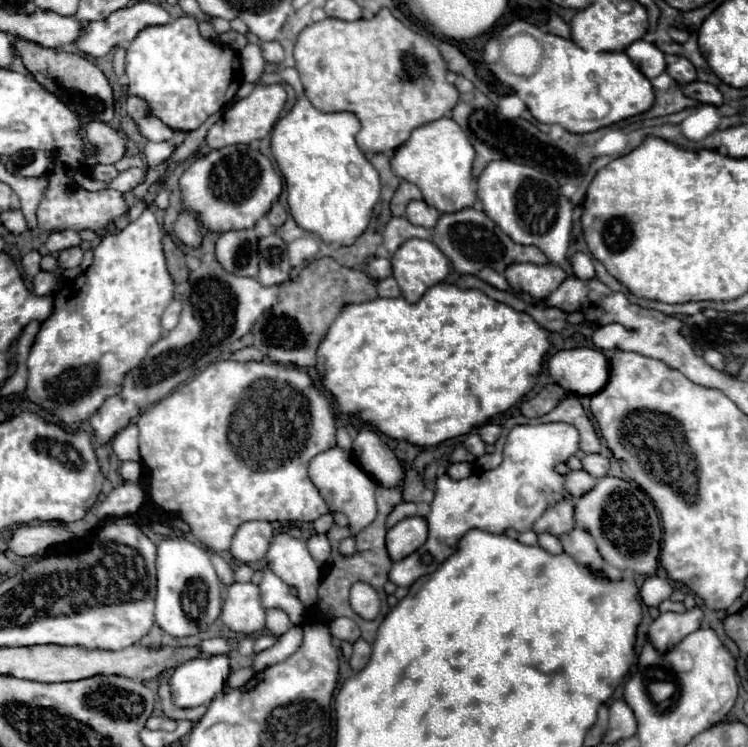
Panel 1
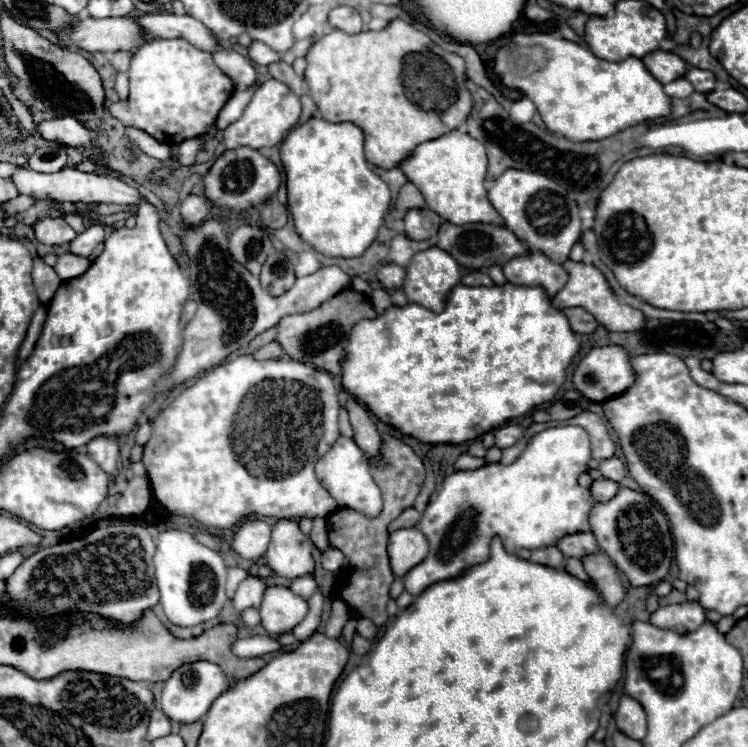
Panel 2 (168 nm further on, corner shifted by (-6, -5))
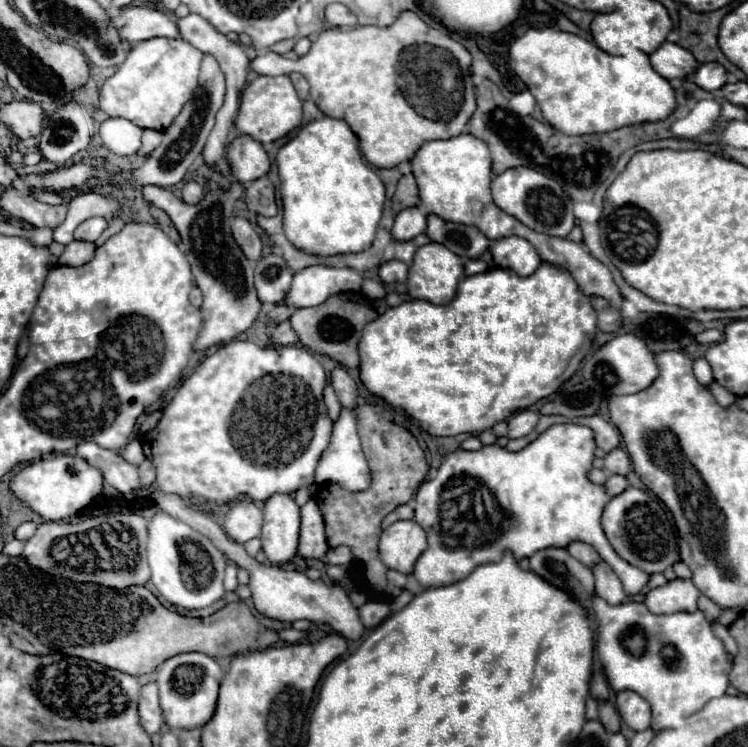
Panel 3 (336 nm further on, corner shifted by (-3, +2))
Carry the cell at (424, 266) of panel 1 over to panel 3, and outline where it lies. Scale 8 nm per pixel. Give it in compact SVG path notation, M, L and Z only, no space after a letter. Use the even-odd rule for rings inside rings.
M440 243L420 247L408 269L408 295L430 303L450 303L458 281L462 279L462 263L456 253Z

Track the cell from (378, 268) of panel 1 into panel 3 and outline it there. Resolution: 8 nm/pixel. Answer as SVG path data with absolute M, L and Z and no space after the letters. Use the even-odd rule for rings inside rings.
M386 261L380 265L380 279L384 283L404 283L406 281L406 275L408 275L408 267L402 263L402 261Z

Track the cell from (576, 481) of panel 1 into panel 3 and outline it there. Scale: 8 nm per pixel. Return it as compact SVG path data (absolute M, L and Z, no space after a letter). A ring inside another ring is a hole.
M610 475L608 481L604 483L604 489L606 489L606 493L608 493L610 497L622 493L626 487L628 487L628 481L626 481L622 475Z

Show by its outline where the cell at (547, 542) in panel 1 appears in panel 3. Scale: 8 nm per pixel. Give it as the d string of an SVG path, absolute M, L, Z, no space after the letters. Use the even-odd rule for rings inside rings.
M592 597L598 627L598 655L614 691L630 689L652 707L650 729L674 729L684 717L698 713L710 699L722 697L728 689L732 655L712 633L712 623L702 611L652 615L644 603L608 605L602 597Z

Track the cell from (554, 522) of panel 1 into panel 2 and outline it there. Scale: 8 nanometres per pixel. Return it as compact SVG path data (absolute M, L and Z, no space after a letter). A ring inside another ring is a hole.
M571 534L571 536L565 536L563 540L559 540L557 548L565 556L573 556L573 558L579 558L579 560L589 556L589 554L599 552L599 544L597 544L593 534Z

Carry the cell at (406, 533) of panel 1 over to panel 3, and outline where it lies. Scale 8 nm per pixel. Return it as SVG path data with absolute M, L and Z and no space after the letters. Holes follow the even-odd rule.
M396 521L382 531L380 559L388 569L412 573L416 559L426 549L426 533L416 521Z

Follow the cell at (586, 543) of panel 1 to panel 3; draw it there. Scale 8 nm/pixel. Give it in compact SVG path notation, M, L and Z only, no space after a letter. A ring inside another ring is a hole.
M600 561L600 563L596 563L592 567L592 573L594 573L594 579L596 579L596 593L604 601L608 601L610 605L620 605L626 595L624 595L620 579L610 569L610 565L604 563L604 561Z

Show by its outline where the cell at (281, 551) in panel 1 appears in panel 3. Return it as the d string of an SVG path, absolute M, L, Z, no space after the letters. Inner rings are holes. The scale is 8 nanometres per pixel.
M272 495L264 505L262 549L274 565L292 561L298 553L300 539L300 509L292 495Z

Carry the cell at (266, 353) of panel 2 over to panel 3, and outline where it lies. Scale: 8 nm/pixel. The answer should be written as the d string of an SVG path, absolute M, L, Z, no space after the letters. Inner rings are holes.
M288 321L280 323L280 325L276 327L276 331L272 333L272 343L274 343L274 345L294 345L296 341L298 341L298 337L296 337L296 333L292 331L292 327L290 327Z

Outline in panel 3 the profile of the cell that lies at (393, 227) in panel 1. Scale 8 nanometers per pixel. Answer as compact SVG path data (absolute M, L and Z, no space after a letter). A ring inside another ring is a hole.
M424 233L418 235L418 237L414 237L414 239L410 239L410 241L394 241L394 249L396 249L394 257L398 261L404 261L406 265L410 265L416 249L422 247L422 245L426 245L426 243L430 243L430 241L428 241L428 235L424 235Z

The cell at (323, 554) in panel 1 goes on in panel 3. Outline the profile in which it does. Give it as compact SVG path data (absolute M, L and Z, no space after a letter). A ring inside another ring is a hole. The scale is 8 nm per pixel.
M334 547L334 549L328 549L326 557L324 557L330 565L346 565L352 561L352 553L348 547Z

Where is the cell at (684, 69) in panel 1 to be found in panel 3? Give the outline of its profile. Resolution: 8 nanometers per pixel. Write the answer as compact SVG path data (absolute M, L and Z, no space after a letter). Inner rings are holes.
M702 63L692 73L692 79L698 87L706 91L716 91L726 83L726 69L720 63Z

